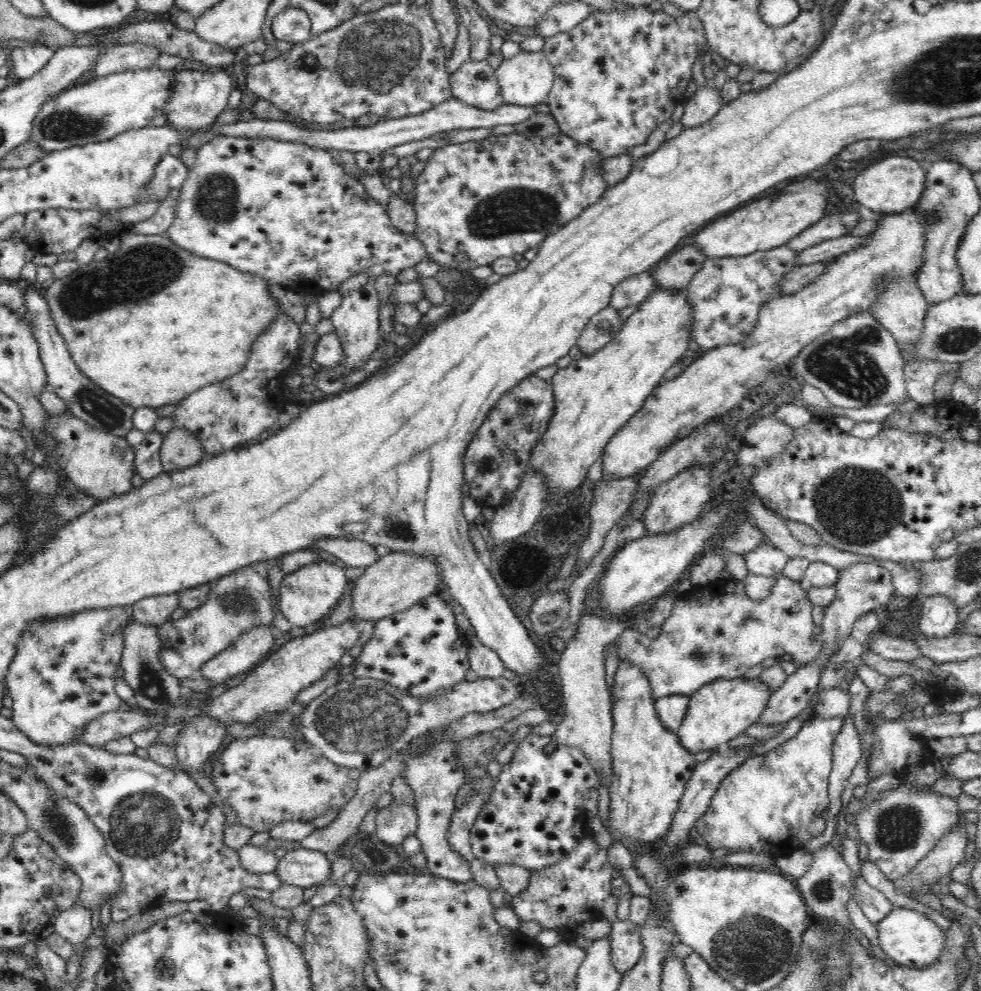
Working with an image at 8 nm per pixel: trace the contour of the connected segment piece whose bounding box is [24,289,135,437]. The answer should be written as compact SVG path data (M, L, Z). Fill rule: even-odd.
M25 289L24 301L32 315L33 334L39 346L39 355L45 368L49 389L62 398L67 410L73 414L74 418L83 420L90 428L100 429L105 434L125 437L134 428L132 414L135 409L119 398L110 397L109 393L82 375L72 360L64 339L59 335L56 325L52 322L44 295L38 293L38 290Z

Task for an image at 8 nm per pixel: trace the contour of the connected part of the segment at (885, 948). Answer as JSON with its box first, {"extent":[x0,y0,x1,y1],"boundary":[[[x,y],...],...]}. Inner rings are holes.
{"extent":[876,907,945,969],"boundary":[[[904,907],[893,908],[876,924],[880,954],[894,964],[921,969],[940,958],[945,943],[945,932],[927,915]]]}

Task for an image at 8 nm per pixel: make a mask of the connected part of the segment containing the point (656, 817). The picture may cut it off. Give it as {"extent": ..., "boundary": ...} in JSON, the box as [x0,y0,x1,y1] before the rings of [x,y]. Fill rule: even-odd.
{"extent":[605,663,697,847],"boundary":[[[620,663],[612,686],[613,776],[609,786],[610,814],[605,826],[613,842],[625,847],[628,842],[656,843],[668,834],[685,786],[697,765],[694,755],[680,744],[678,735],[662,725],[655,700],[643,670],[630,663]]]}

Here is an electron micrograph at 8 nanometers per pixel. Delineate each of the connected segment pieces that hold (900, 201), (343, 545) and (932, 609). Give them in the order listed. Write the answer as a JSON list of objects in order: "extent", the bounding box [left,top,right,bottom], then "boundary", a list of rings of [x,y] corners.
[{"extent":[852,156,927,213],"boundary":[[[884,156],[884,160],[878,160],[876,164],[862,170],[856,178],[852,178],[853,198],[857,204],[862,204],[877,213],[901,213],[918,204],[925,189],[926,176],[927,172],[914,158]]]},{"extent":[311,538,380,569],"boundary":[[[318,538],[311,548],[326,550],[328,554],[344,562],[346,567],[362,568],[364,566],[367,569],[380,557],[375,547],[358,539]]]},{"extent":[920,597,959,638],"boundary":[[[950,597],[926,598],[922,604],[920,635],[927,638],[952,636],[959,624],[958,611]]]}]

